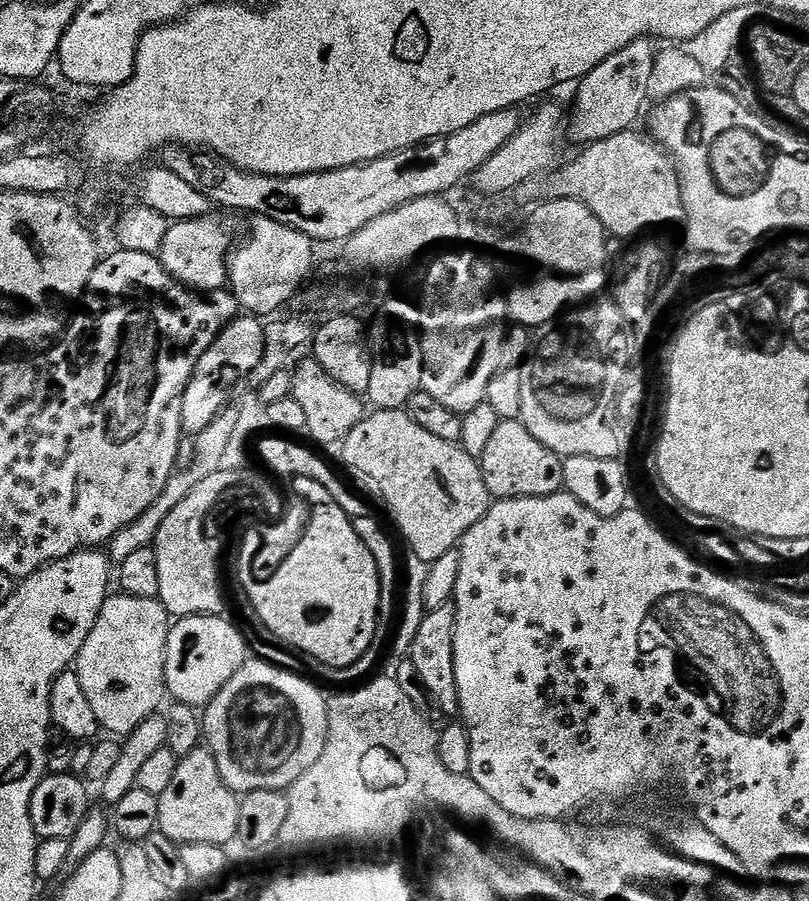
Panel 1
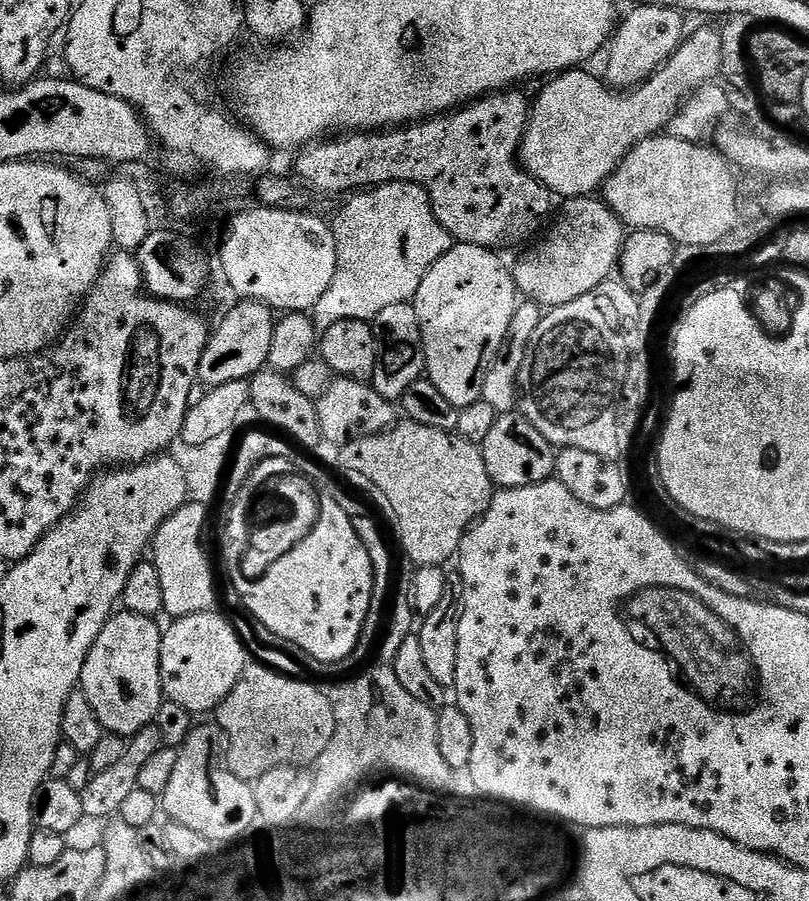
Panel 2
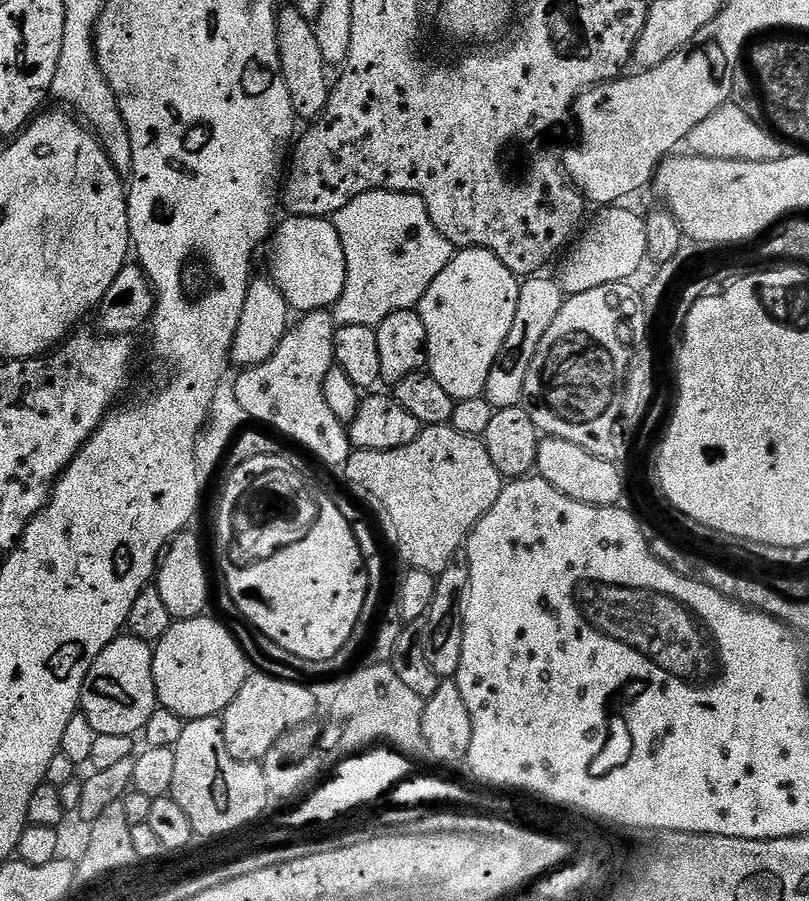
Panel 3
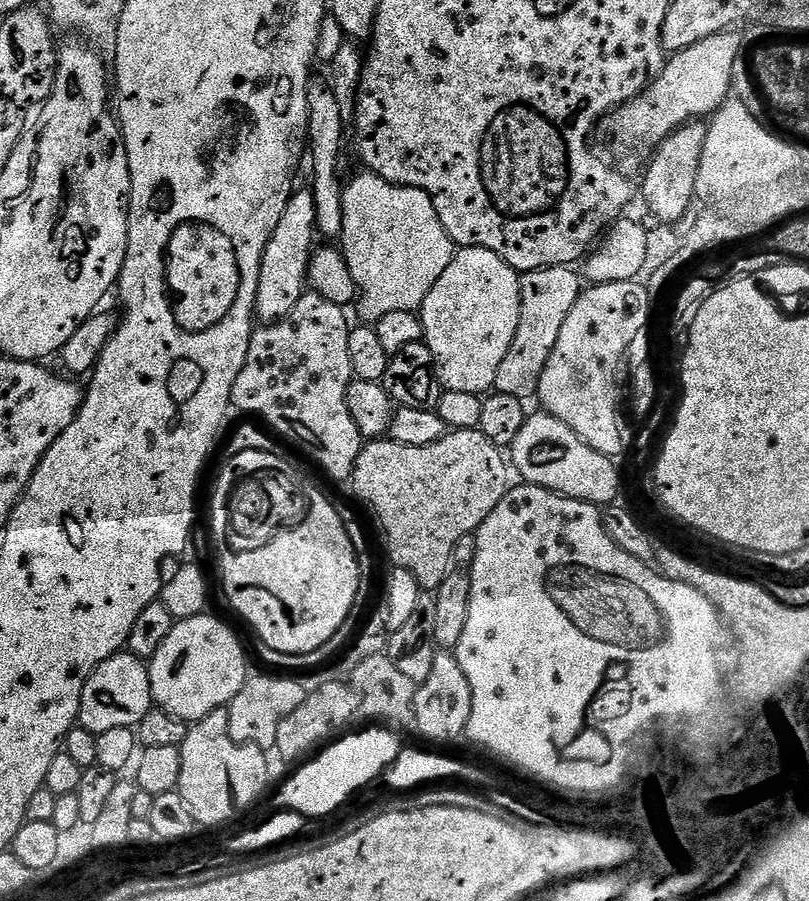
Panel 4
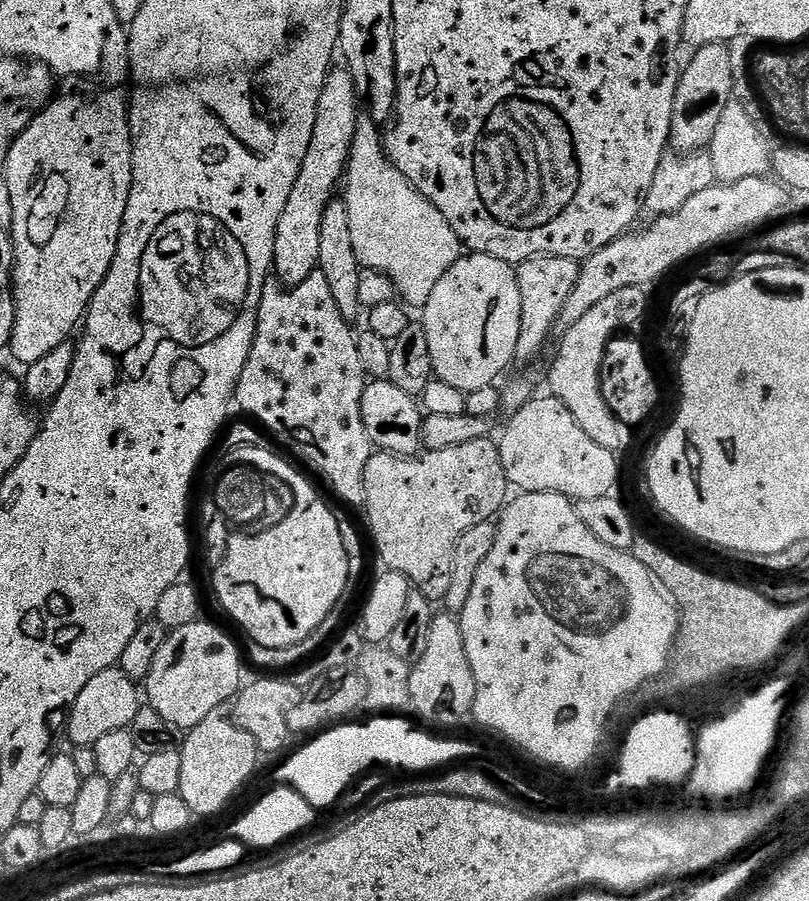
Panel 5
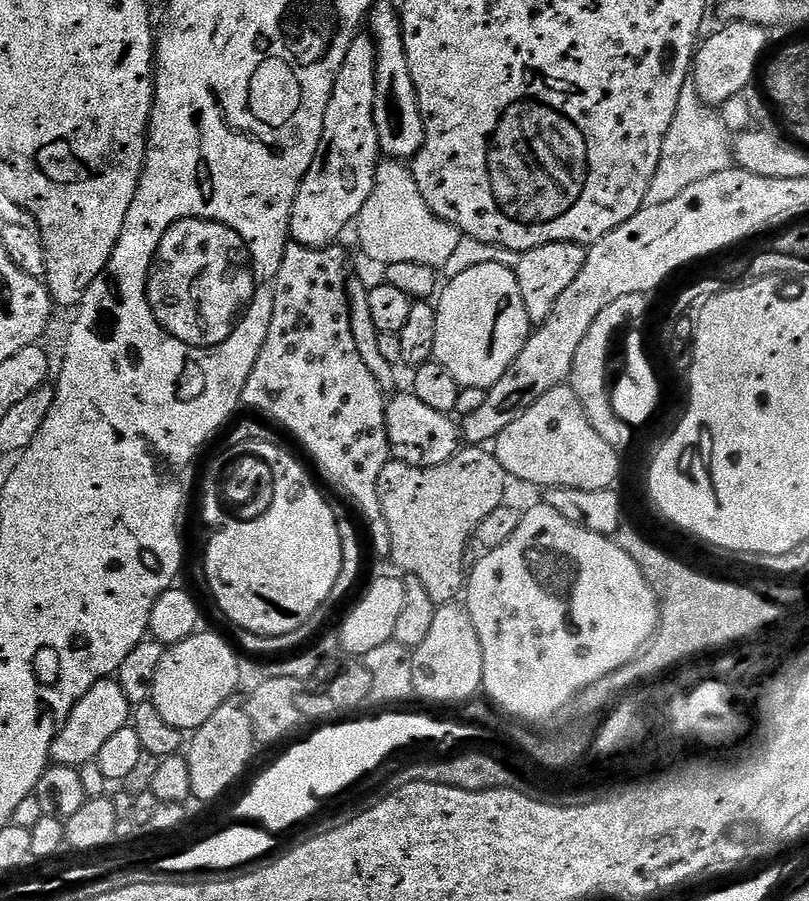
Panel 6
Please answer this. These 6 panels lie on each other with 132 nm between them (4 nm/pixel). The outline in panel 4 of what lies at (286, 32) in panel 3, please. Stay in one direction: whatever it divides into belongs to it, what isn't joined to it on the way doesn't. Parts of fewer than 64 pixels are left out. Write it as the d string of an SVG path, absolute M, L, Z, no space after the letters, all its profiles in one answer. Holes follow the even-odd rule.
M313 83L308 92L308 150L312 168L314 170L314 189L312 195L316 200L316 225L317 231L324 234L341 235L343 226L343 212L341 193L343 183L338 178L338 158L342 146L344 120L342 110L335 96L324 86Z

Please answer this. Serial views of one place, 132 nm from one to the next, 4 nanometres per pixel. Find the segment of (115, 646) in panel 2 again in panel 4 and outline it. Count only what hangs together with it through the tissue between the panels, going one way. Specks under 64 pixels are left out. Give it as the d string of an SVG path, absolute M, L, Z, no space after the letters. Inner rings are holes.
M121 650L92 671L92 677L82 690L79 727L100 736L106 730L135 729L153 708L152 687L148 677L148 664L141 657Z

